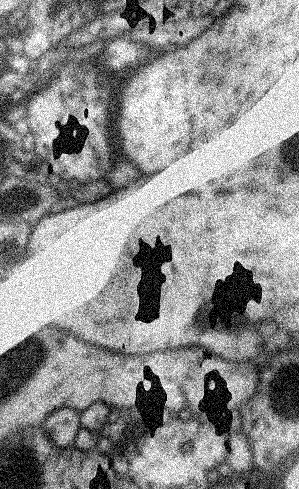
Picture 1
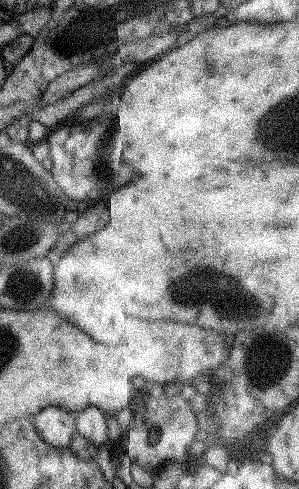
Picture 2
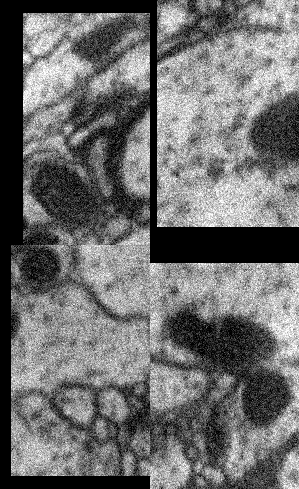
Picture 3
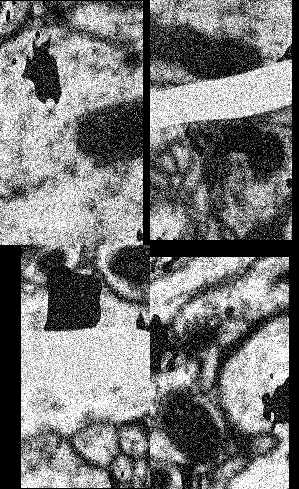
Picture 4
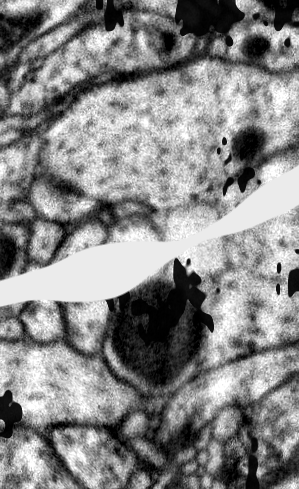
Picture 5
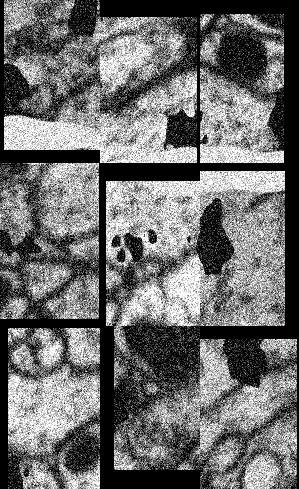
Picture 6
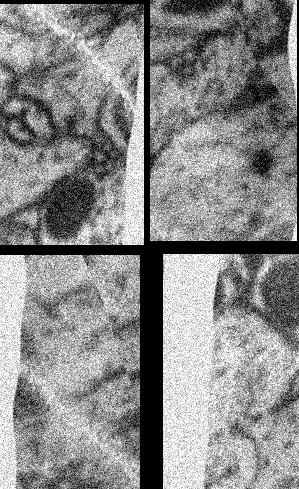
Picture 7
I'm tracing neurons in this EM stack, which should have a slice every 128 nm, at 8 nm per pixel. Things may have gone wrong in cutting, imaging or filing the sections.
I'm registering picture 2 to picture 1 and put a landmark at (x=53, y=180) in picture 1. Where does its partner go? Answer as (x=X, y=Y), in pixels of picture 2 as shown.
(x=62, y=204)

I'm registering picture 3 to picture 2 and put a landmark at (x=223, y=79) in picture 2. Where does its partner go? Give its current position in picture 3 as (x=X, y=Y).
(x=230, y=75)

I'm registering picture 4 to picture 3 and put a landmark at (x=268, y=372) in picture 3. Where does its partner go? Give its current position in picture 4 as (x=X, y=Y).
(x=264, y=124)

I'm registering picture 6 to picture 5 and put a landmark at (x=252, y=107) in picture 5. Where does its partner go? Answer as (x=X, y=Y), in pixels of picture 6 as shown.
(x=239, y=113)

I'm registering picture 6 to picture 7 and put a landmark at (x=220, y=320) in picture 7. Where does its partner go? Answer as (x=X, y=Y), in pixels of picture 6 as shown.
(x=188, y=85)

